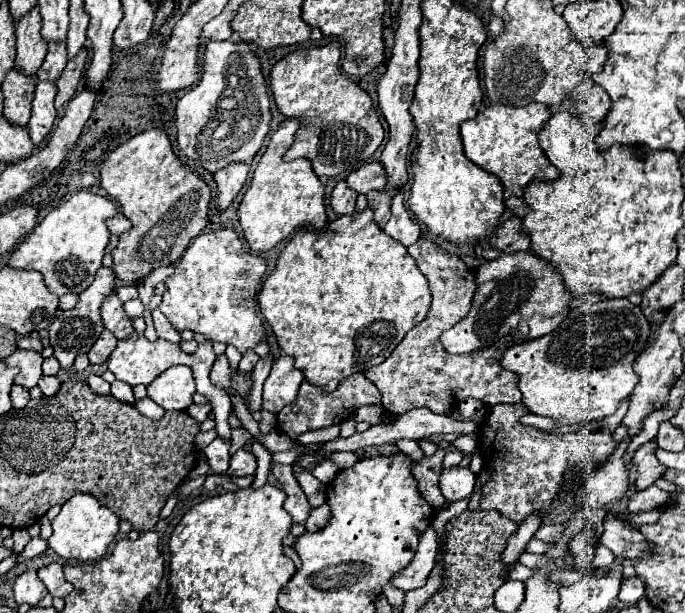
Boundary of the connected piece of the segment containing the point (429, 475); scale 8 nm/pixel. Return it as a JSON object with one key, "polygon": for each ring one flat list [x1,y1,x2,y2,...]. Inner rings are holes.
{"polygon":[[445,445,437,449,437,453,433,457,423,457,421,461,415,463,415,479,419,481,419,491,423,495,423,499,433,507,433,509,441,509,447,501,445,497,441,495,441,489,439,489,439,475,443,471,441,467,441,461,445,457,447,449]]}

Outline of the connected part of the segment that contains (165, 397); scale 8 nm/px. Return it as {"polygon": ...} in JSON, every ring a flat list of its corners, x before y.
{"polygon":[[175,365,147,385,147,397,165,411,185,411,193,403,195,379,187,365]]}

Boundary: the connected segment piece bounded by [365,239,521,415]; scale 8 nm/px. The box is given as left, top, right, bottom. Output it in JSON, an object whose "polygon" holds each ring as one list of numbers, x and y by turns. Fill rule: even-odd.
{"polygon":[[419,239,409,247,409,253,417,261,419,271,429,281,433,303,427,317,403,337,395,351,383,363,371,367,365,373,367,379,381,391,383,407,393,415,403,415,405,411,415,407,427,407,433,413,445,413,455,405,455,395,475,397,487,407,493,407,497,403,521,401,519,375,501,367,503,351,507,349,507,341,511,341,513,337,501,337,489,347,461,355,451,355,443,349,443,345,439,345,439,335,443,333,443,329,451,327,455,321,463,319,469,313,471,299,477,289,475,273,457,255,439,249,429,239]]}

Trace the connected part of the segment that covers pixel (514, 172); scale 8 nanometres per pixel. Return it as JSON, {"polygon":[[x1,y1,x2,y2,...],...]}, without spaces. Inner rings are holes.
{"polygon":[[535,101,525,107,489,105,483,111,479,111,475,119,469,119,461,125,461,141,465,155,481,169,497,175,507,191,511,191,517,197,523,197,523,191,529,185,529,181,541,177,557,179,557,169,549,163,537,141,537,133,549,117,549,107],[551,171,555,171,555,175,551,175]]}

